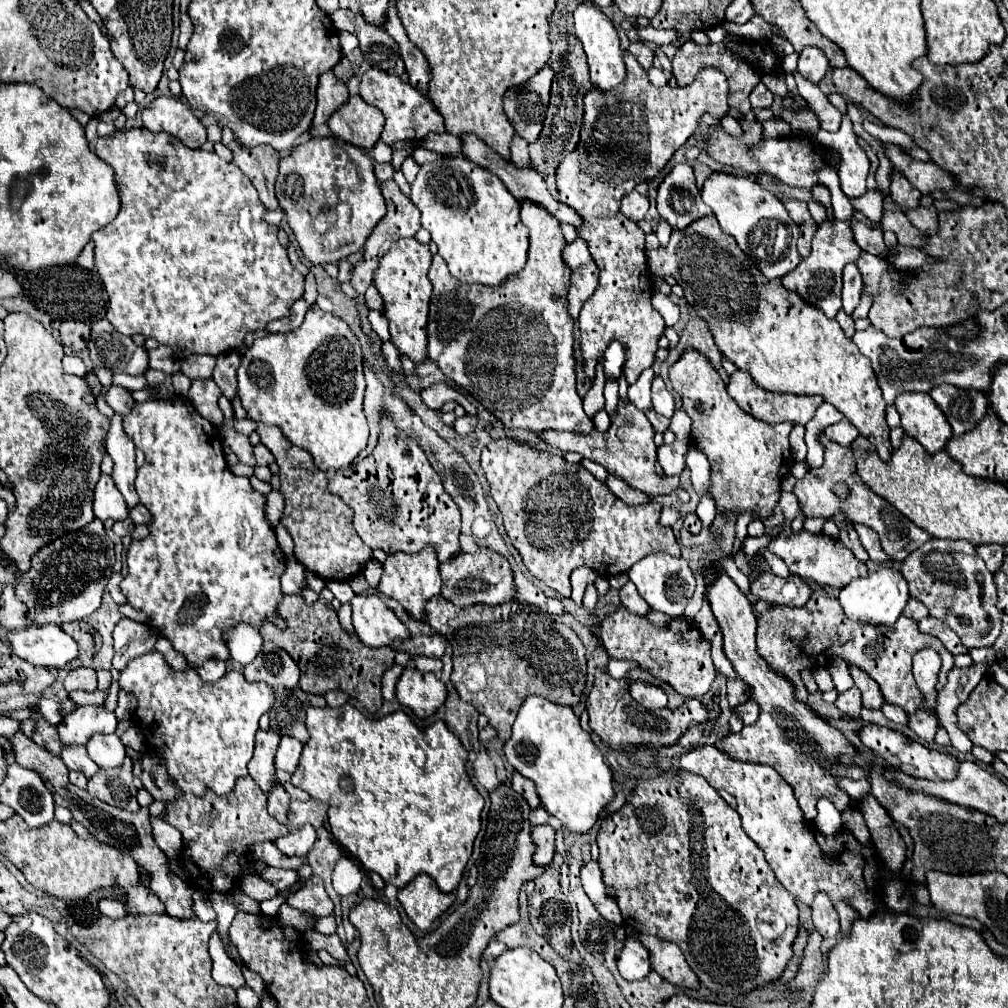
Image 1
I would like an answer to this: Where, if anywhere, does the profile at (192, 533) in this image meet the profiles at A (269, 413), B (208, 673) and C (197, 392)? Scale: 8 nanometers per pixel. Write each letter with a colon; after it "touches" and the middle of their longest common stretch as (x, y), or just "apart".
A: apart
B: touches (212, 658)
C: touches (200, 415)

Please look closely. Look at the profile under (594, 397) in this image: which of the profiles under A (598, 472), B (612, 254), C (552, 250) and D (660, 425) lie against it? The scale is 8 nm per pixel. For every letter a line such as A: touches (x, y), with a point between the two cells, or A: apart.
A: apart
B: touches (595, 369)
C: touches (584, 411)
D: apart

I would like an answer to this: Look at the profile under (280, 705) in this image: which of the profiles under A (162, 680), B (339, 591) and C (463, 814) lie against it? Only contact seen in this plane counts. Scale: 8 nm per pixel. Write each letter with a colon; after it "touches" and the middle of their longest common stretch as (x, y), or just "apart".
A: touches (274, 701)
B: apart
C: touches (305, 719)

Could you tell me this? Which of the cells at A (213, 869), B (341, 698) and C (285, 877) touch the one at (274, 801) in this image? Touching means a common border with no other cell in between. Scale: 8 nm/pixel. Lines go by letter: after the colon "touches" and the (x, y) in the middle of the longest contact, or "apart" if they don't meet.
A: touches (271, 815)
B: apart
C: apart

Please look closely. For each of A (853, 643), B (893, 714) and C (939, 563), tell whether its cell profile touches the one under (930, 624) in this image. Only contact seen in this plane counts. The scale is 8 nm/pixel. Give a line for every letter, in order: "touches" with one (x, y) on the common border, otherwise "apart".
A: touches (937, 639)
B: apart
C: touches (951, 629)

